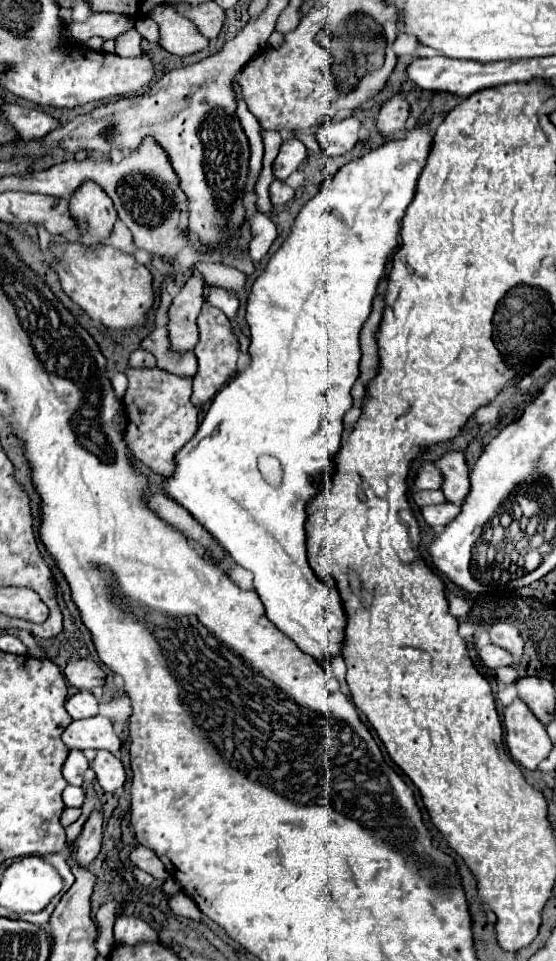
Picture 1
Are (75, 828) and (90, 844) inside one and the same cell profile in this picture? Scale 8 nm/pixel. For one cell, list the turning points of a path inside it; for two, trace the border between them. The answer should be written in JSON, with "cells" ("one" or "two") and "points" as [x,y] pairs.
{"cells":"two","points":[[71,853],[72,848],[75,845],[75,842],[78,840],[78,837],[82,834],[83,826],[86,824],[87,818]]}

